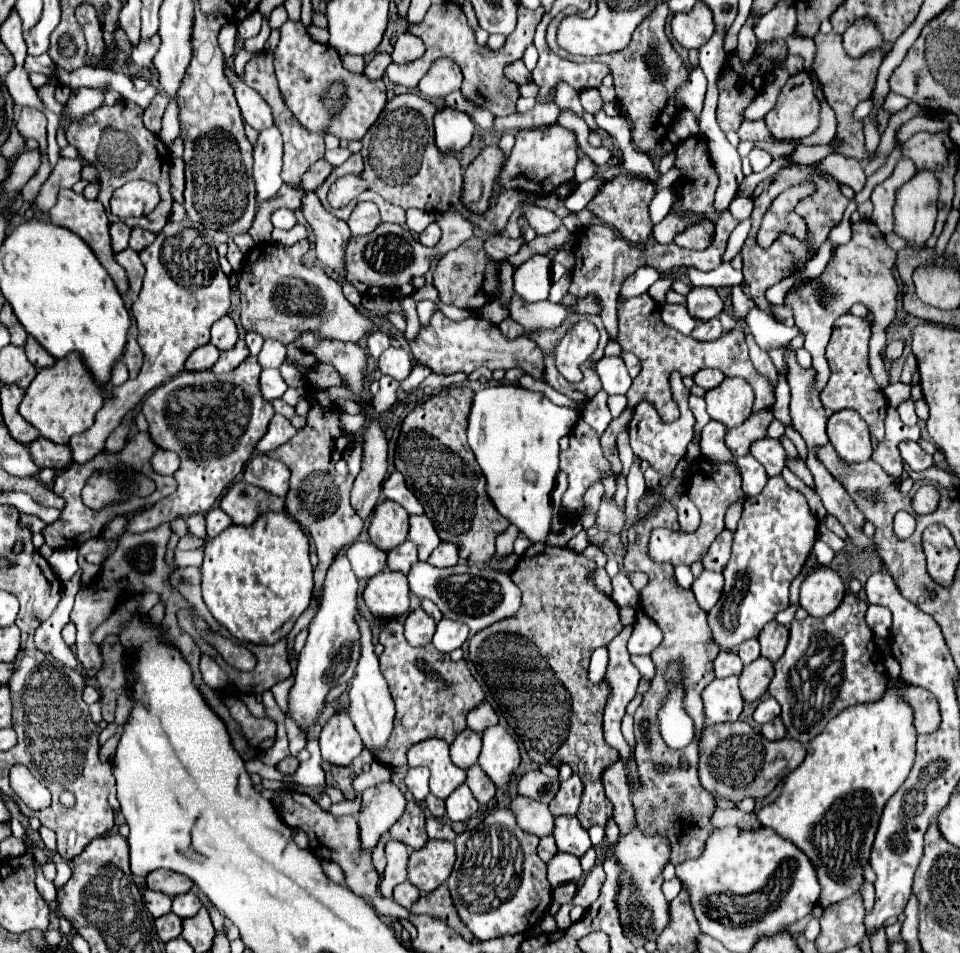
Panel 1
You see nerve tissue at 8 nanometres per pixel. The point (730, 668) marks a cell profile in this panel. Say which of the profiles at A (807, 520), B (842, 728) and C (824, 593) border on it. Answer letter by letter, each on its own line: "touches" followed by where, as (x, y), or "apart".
A: touches (727, 650)
B: apart
C: apart

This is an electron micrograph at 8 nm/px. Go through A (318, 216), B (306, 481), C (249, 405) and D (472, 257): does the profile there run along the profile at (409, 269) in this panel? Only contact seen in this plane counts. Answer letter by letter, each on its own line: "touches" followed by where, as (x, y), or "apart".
A: touches (344, 259)
B: apart
C: apart
D: touches (453, 249)

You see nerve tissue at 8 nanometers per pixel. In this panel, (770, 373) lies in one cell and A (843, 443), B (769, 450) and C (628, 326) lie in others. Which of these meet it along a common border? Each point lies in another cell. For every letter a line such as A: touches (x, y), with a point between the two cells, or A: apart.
A: apart
B: apart
C: touches (753, 365)

